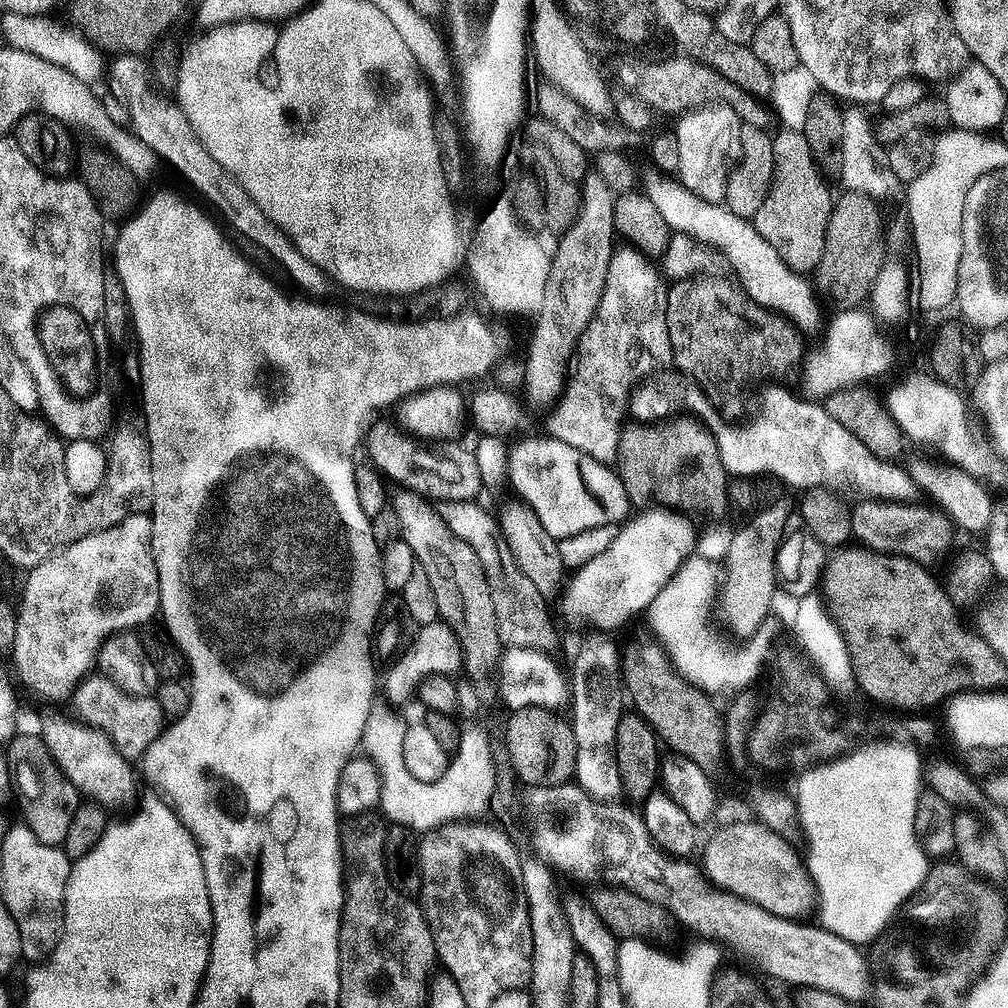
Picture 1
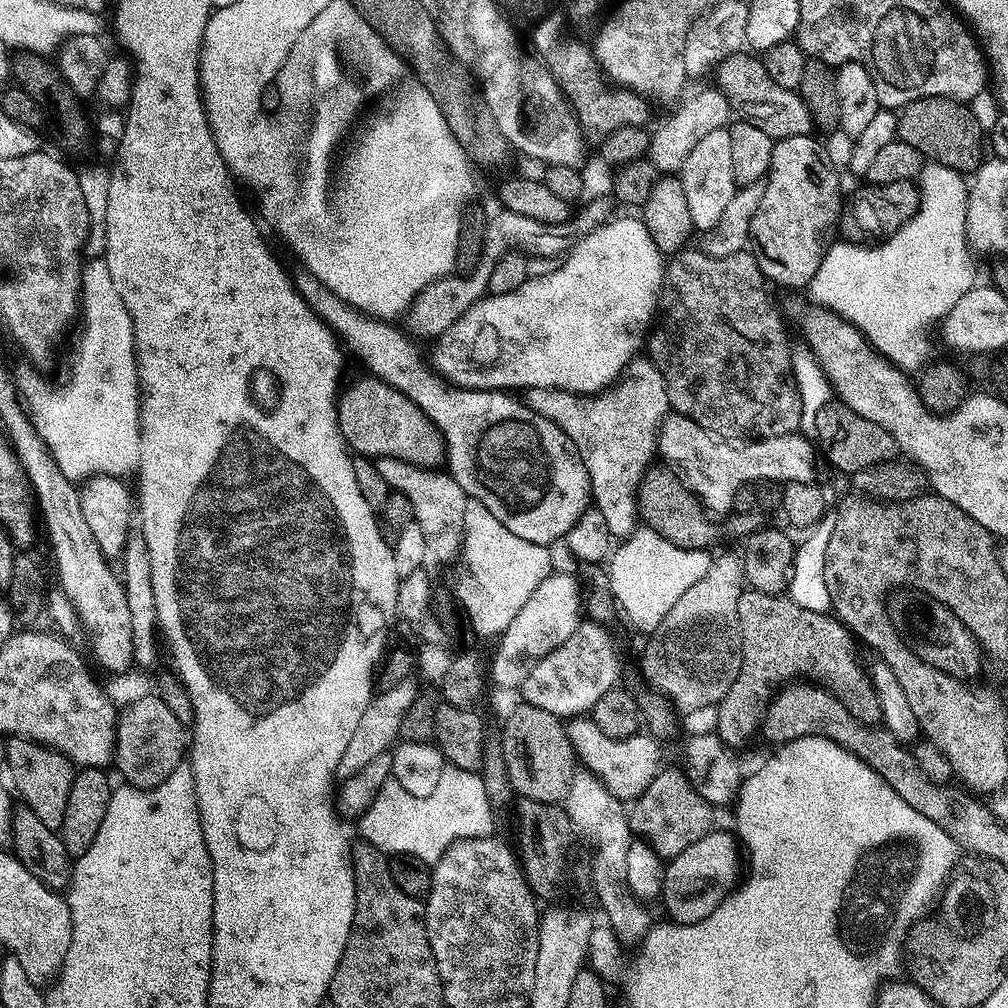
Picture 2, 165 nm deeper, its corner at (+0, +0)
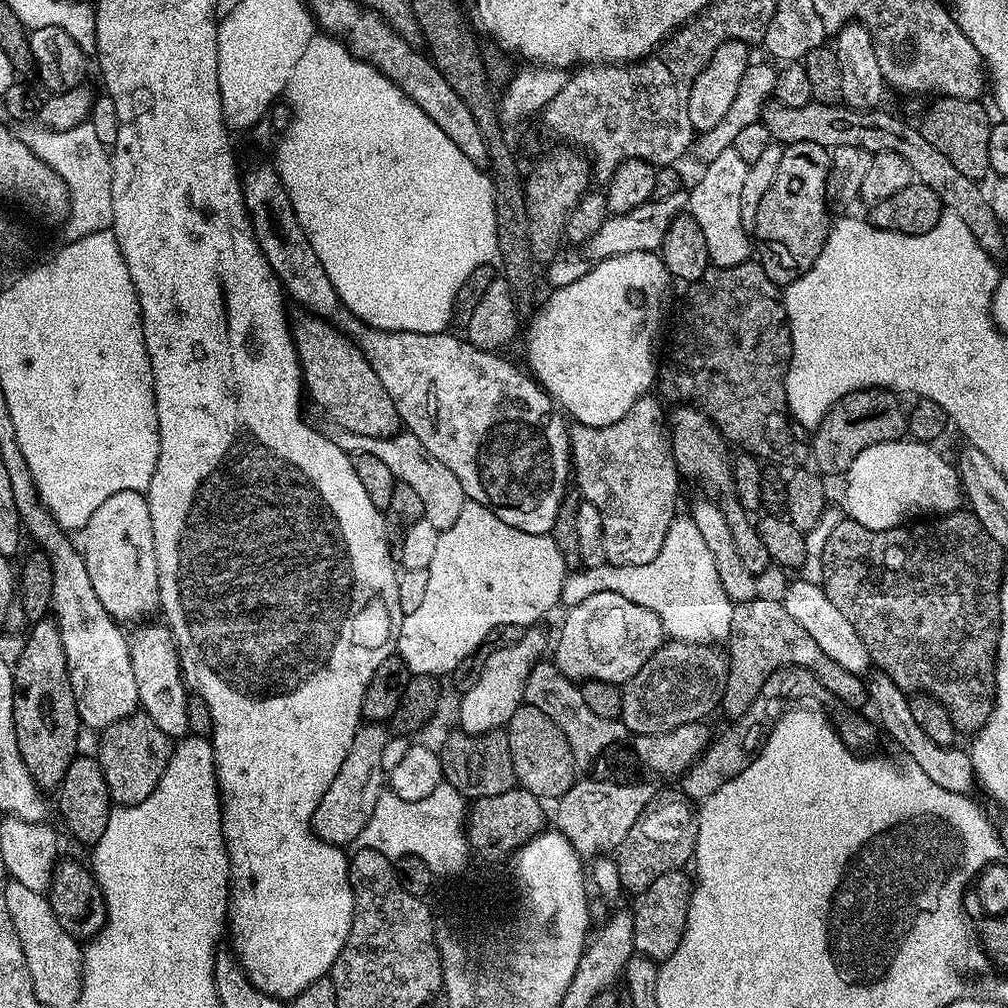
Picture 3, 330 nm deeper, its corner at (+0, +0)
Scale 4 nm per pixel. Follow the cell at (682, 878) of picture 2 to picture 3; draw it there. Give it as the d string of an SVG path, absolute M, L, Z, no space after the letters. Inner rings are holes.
M676 869L662 874L657 881L652 882L650 887L641 895L642 902L635 909L632 924L633 949L639 954L657 962L663 962L674 954L685 934L686 918L688 917L689 902L694 891L693 879L685 875L686 872Z

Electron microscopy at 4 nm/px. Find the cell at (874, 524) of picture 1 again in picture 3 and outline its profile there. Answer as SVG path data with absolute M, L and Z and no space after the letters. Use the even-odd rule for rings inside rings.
M968 510L949 512L946 516L937 516L927 522L912 522L885 532L866 530L866 526L850 518L843 518L831 531L822 552L822 585L831 602L842 610L844 617L857 630L858 637L866 644L871 663L879 671L886 673L894 686L909 694L924 693L933 696L949 711L957 733L975 734L984 727L996 705L996 637L1000 623L1000 577L1006 572L1004 560L1006 553L998 546L998 542L994 542L994 538L990 538L990 534L986 534L986 530L982 530L982 522L978 522L978 518Z

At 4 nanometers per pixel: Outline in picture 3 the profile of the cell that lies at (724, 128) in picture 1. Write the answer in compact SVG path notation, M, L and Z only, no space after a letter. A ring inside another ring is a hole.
M731 147L723 150L718 158L705 163L702 169L704 173L701 174L700 181L688 192L687 211L694 218L694 222L698 222L698 230L702 230L702 238L706 238L706 250L711 267L729 268L745 264L754 252L753 237L742 218L742 185L746 182L748 164L736 153L736 149Z

